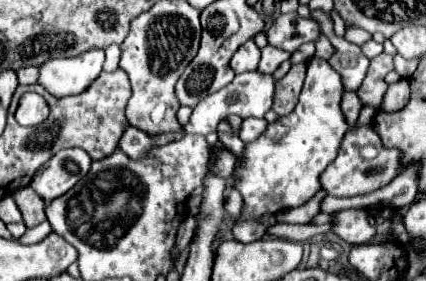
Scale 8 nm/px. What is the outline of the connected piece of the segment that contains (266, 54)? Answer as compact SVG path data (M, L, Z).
M263 47L261 49L261 61L259 61L259 71L265 73L275 73L275 69L289 59L287 51L281 51L279 47Z

